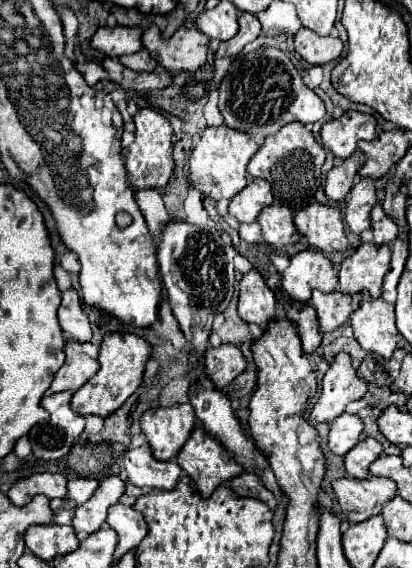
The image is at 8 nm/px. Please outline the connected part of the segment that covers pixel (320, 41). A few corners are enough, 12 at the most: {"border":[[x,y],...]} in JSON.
{"border":[[301,27],[295,51],[311,65],[341,57],[341,39]]}

